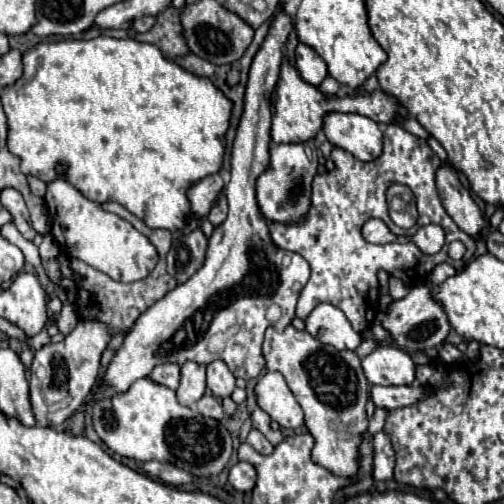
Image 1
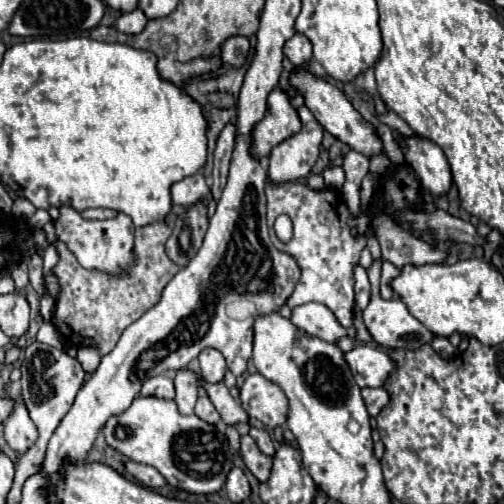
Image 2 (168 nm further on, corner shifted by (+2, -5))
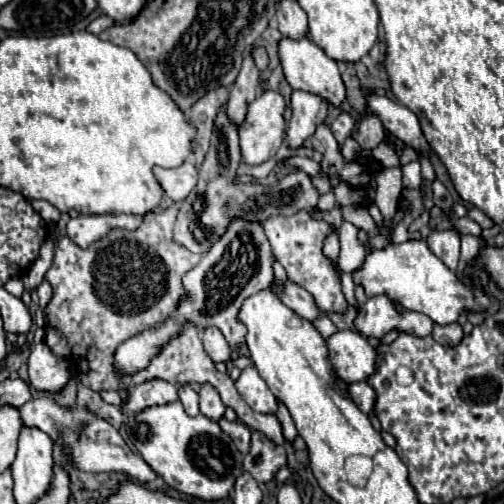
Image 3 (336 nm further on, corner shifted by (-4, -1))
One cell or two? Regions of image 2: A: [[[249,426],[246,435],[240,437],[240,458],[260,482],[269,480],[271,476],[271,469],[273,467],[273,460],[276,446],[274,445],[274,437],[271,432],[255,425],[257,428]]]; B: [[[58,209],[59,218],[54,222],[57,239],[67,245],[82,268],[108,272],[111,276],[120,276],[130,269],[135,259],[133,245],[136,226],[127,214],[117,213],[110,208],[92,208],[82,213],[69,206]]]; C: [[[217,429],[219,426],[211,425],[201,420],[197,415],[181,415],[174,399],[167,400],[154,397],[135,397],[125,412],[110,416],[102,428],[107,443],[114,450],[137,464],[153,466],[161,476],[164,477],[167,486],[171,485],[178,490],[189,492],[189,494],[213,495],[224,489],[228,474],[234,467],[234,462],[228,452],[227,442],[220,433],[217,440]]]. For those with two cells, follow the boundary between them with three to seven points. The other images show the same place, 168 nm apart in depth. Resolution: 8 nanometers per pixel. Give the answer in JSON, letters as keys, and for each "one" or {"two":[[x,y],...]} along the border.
{"A":{"two":[[247,432],[256,446],[263,453],[271,457]]},"B":{"two":[[81,213],[85,219],[109,219],[117,214]]},"C":"one"}

